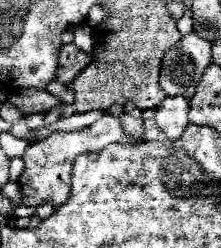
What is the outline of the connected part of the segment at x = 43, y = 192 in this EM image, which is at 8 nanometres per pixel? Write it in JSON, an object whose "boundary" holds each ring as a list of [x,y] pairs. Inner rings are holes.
{"boundary":[[[103,115],[97,123],[93,123],[91,127],[85,127],[81,131],[73,131],[73,133],[55,131],[49,137],[45,137],[43,141],[29,143],[29,147],[23,155],[25,169],[17,181],[21,205],[35,205],[37,207],[43,201],[51,201],[55,207],[59,207],[61,203],[65,203],[65,199],[69,197],[69,191],[71,191],[71,169],[73,169],[73,161],[77,159],[77,155],[105,149],[111,143],[133,143],[123,133],[119,119],[111,117],[111,115]]]}

